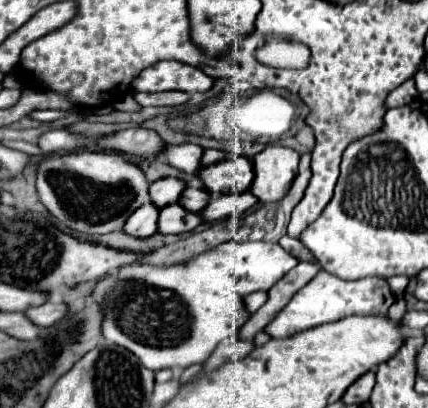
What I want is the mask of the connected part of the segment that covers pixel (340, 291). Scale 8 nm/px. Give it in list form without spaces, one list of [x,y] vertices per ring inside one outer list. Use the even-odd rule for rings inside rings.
[[[321,270],[307,286],[303,286],[289,300],[289,304],[281,310],[281,314],[277,314],[263,328],[263,332],[269,334],[271,338],[287,338],[297,332],[309,330],[313,326],[341,320],[351,314],[375,314],[375,312],[385,314],[393,302],[395,302],[395,298],[393,298],[387,278],[369,276],[369,278],[361,278],[361,280],[341,280],[341,278]]]

